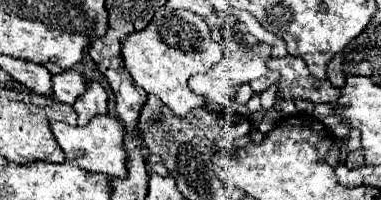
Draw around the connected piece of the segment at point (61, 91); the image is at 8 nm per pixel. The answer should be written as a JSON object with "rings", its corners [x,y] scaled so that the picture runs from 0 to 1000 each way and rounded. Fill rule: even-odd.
{"rings":[[[181,345],[160,375],[139,375],[139,495],[155,515],[176,515],[192,525],[197,495],[228,445],[228,375],[202,355],[202,345]]]}

